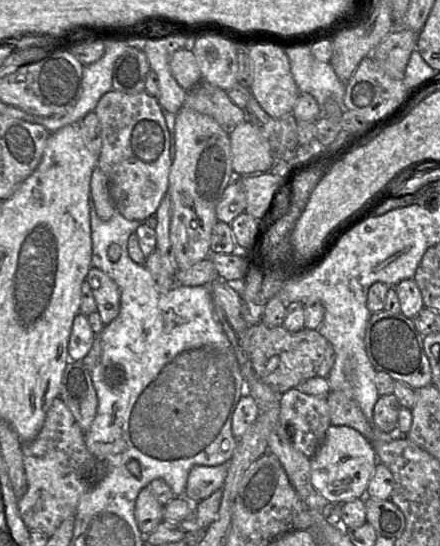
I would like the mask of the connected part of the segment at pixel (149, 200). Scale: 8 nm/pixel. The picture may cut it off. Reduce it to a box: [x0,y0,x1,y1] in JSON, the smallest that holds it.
[95,90,172,222]

